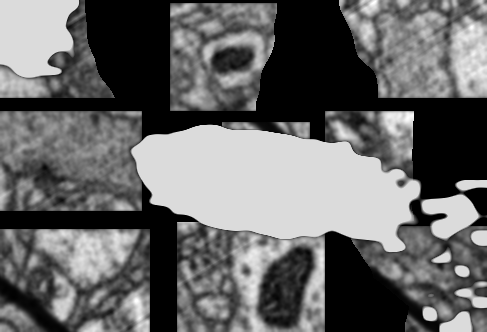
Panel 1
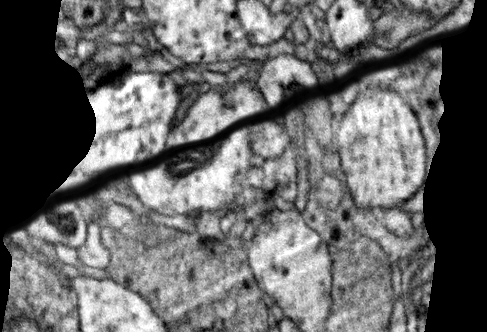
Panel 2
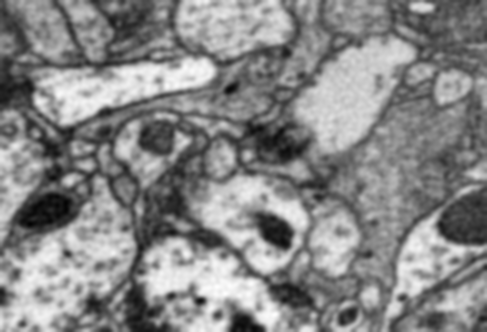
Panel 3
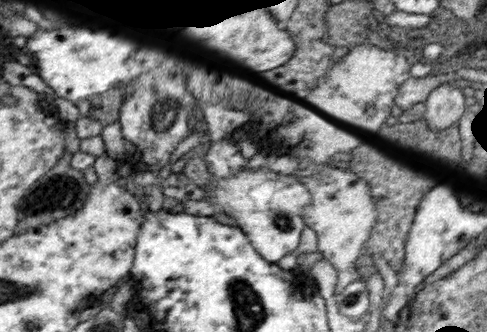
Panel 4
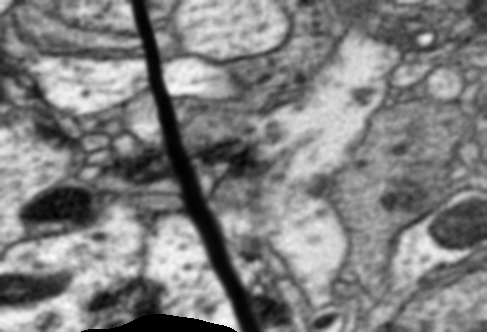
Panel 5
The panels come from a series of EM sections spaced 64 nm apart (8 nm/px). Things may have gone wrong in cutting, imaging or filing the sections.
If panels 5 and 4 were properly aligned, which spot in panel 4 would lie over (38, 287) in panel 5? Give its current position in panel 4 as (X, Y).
(23, 290)

